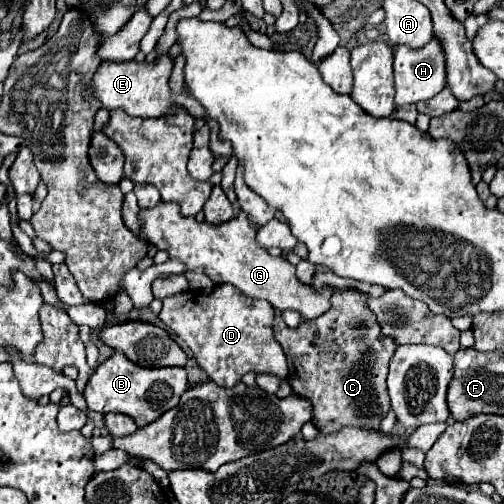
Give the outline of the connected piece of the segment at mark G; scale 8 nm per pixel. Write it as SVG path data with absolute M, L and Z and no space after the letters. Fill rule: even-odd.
M160 201L154 209L142 209L140 219L144 221L144 233L154 247L184 261L188 271L204 267L206 275L218 285L230 283L248 297L268 301L278 311L294 309L300 313L302 321L316 319L330 307L334 287L322 287L316 291L312 285L300 283L294 273L294 265L290 265L284 257L268 255L268 251L256 243L258 227L250 223L244 211L226 223L210 225L206 221L198 223L194 217L184 217L180 213L180 205L176 203Z

